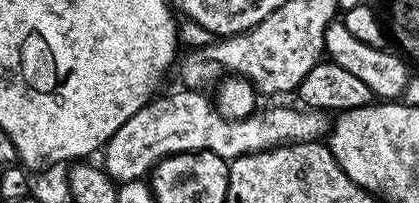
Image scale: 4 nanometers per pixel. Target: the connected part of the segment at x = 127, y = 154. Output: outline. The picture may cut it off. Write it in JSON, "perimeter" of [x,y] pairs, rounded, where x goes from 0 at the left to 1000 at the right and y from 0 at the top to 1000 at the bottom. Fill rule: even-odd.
{"perimeter":[[[430,448],[403,453],[396,473],[391,463],[368,473],[356,507],[341,522],[341,542],[332,542],[332,562],[313,562],[313,581],[303,581],[303,601],[294,601],[294,621],[284,621],[284,640],[274,640],[274,660],[251,709],[246,823],[255,862],[282,911],[339,882],[368,808],[418,759],[501,749],[523,759],[523,778],[532,778],[542,798],[554,798],[601,749],[632,749],[642,729],[661,729],[668,709],[721,709],[726,690],[764,695],[790,631],[790,591],[778,557],[764,542],[721,542],[716,527],[709,527],[711,537],[642,532],[635,552],[609,542],[575,591],[547,591],[530,552],[520,552],[516,507],[501,478],[496,493],[487,473],[487,448]]]}

